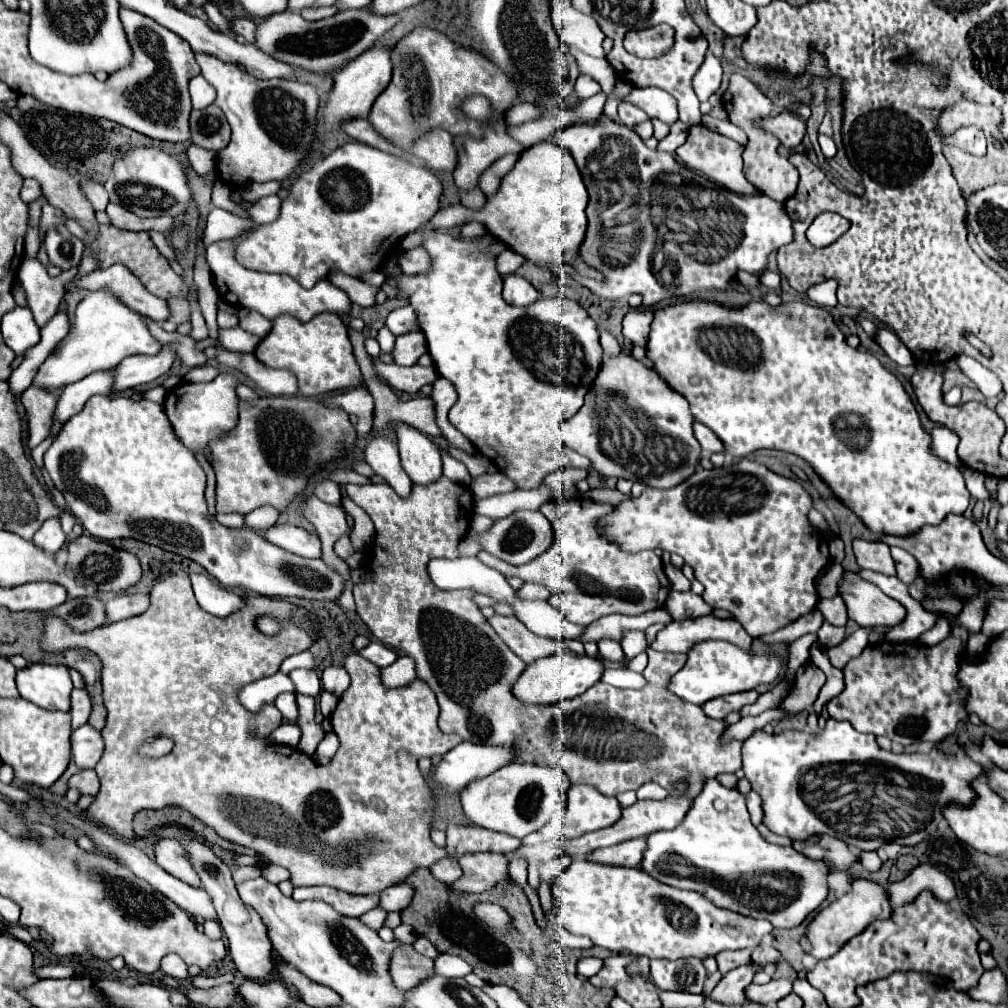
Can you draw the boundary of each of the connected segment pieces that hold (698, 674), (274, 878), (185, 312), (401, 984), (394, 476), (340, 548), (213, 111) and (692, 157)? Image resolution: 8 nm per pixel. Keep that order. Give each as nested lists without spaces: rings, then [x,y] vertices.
[[[723,640],[701,642],[697,648],[693,646],[687,656],[689,656],[687,664],[679,674],[673,676],[667,688],[682,700],[695,704],[705,704],[705,700],[713,700],[735,692],[747,692],[761,684],[773,684],[781,668],[779,656],[771,656],[771,654],[755,656]]]
[[[269,864],[269,866],[263,868],[263,878],[267,878],[267,880],[273,882],[273,884],[279,884],[279,882],[283,882],[283,880],[289,878],[289,872],[287,872],[285,868],[281,868],[281,866]]]
[[[169,300],[169,308],[171,308],[171,318],[161,322],[161,328],[167,330],[167,332],[175,332],[177,324],[189,320],[189,302],[185,302],[185,300]]]
[[[401,944],[393,952],[391,960],[391,976],[397,988],[409,990],[419,984],[419,980],[427,980],[427,976],[435,974],[435,964],[431,958],[425,958],[415,952],[411,944]]]
[[[373,438],[365,448],[365,460],[375,470],[375,474],[385,478],[401,498],[409,498],[413,484],[399,464],[395,442],[389,438]]]
[[[341,536],[341,538],[339,538],[337,542],[335,542],[335,546],[333,546],[333,550],[335,550],[335,554],[337,554],[339,558],[347,558],[347,556],[351,556],[351,554],[355,552],[347,536]]]
[[[211,104],[203,110],[191,112],[191,142],[193,144],[219,152],[223,146],[229,144],[229,136],[231,136],[231,128],[219,106]]]
[[[693,126],[687,142],[677,148],[677,159],[687,169],[705,176],[711,182],[731,192],[743,194],[743,196],[759,194],[757,186],[751,184],[743,174],[743,156],[741,156],[743,150],[745,148],[731,138],[725,138],[715,132],[707,132],[701,126]]]

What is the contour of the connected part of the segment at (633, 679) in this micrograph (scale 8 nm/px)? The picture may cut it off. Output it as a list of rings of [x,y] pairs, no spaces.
[[[605,670],[601,676],[603,682],[617,688],[641,688],[645,686],[645,678],[633,670]]]

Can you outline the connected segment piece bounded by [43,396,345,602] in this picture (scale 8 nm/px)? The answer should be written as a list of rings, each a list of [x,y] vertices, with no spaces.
[[[91,396],[85,404],[85,408],[75,414],[71,420],[67,420],[63,424],[63,428],[59,430],[59,434],[55,436],[55,440],[51,442],[49,450],[45,452],[45,470],[49,472],[55,488],[65,496],[67,500],[67,506],[69,506],[69,512],[83,524],[83,528],[97,540],[103,540],[103,542],[111,542],[111,540],[117,540],[117,538],[133,538],[133,540],[139,540],[139,542],[145,542],[145,544],[153,544],[153,546],[159,546],[167,552],[173,552],[173,554],[179,554],[183,558],[189,558],[197,564],[201,564],[213,578],[217,578],[223,586],[227,588],[233,588],[233,586],[241,586],[241,588],[247,588],[247,590],[253,590],[261,596],[271,596],[271,598],[289,598],[289,596],[297,596],[297,598],[309,598],[309,600],[329,600],[329,602],[337,602],[339,596],[343,594],[345,590],[345,580],[339,572],[335,572],[333,568],[329,568],[323,560],[311,560],[311,558],[301,558],[301,556],[295,556],[279,546],[273,546],[271,542],[267,542],[259,532],[253,532],[249,528],[225,528],[221,526],[217,520],[215,520],[215,526],[207,514],[207,504],[205,504],[205,472],[203,468],[197,464],[193,452],[189,448],[185,448],[179,440],[175,440],[175,434],[173,434],[173,428],[171,428],[171,422],[165,414],[165,408],[161,404],[155,404],[151,400],[131,400],[131,398],[125,398],[125,396]]]

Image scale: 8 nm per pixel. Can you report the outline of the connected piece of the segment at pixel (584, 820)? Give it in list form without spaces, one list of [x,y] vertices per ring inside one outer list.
[[[589,784],[571,786],[567,802],[567,832],[565,836],[581,836],[591,830],[601,830],[615,824],[621,816],[617,798],[603,796]]]

